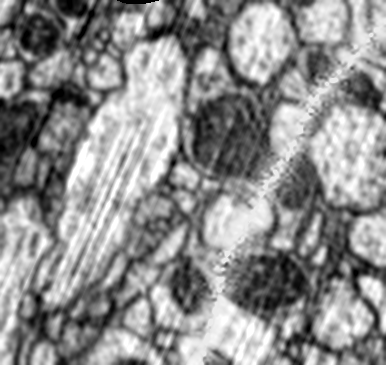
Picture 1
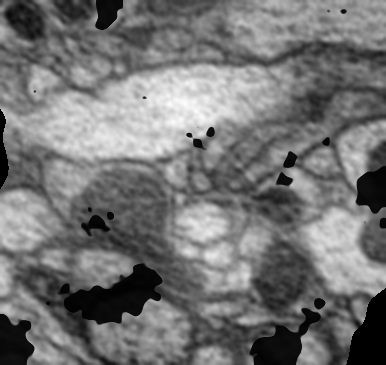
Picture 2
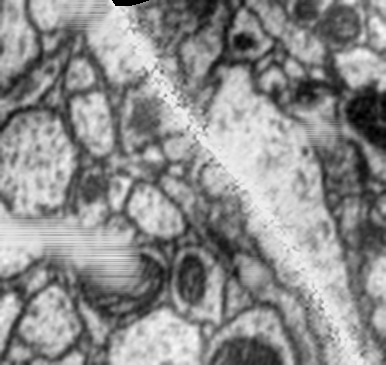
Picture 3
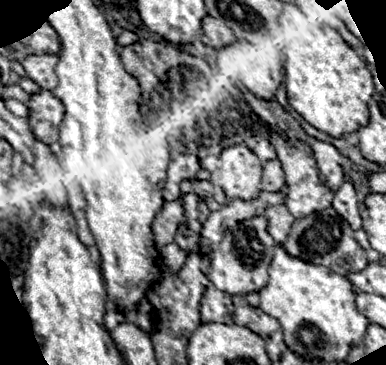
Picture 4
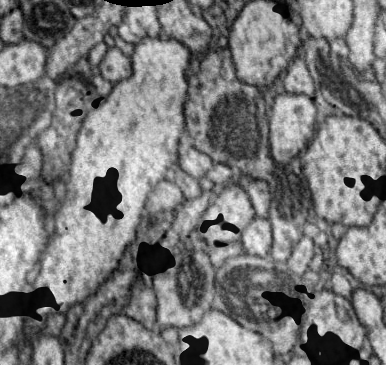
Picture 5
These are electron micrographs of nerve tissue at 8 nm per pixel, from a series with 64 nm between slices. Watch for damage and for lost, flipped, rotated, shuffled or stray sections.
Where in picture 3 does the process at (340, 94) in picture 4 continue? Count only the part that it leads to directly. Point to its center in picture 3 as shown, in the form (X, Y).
(35, 157)

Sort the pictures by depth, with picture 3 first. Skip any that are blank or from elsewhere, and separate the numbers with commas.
3, 5, 1, 2, 4

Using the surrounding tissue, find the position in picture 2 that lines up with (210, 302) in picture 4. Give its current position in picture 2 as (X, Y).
(314, 157)

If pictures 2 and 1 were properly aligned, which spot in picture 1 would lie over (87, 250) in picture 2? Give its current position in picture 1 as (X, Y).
(277, 106)

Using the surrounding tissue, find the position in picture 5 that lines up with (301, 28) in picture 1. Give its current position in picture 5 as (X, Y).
(307, 17)

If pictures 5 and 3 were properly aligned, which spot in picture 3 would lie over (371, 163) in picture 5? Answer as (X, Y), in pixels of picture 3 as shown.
(8, 152)

